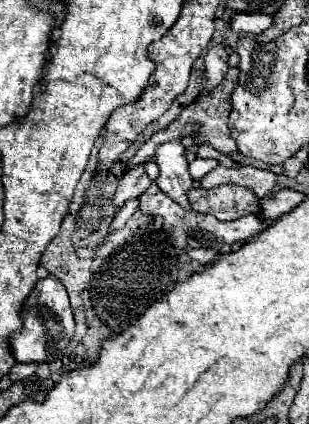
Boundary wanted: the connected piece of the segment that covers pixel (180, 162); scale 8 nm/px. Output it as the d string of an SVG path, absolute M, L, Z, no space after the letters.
M180 138L160 144L156 148L154 160L160 170L154 180L158 188L188 210L190 206L188 206L186 190L192 186L192 176L188 172L188 160L184 156L184 146L180 144Z

